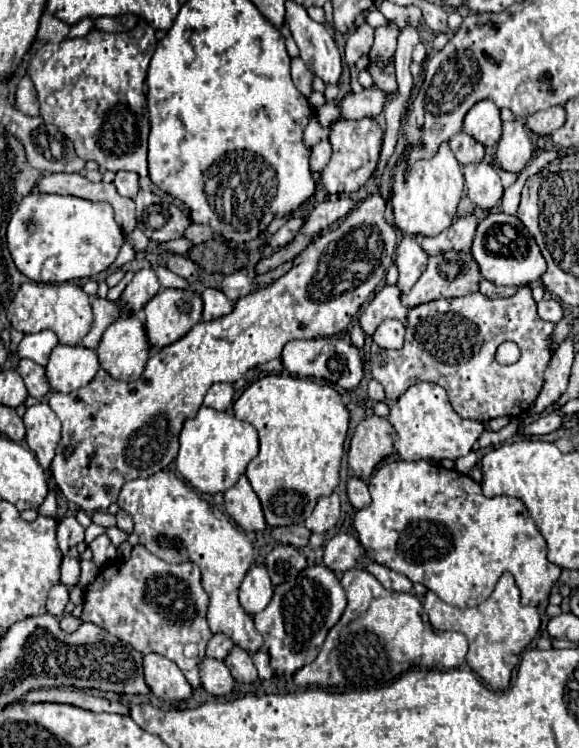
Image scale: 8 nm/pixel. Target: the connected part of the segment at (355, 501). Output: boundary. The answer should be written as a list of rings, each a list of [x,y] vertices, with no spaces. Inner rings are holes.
[[[350,478],[348,480],[348,498],[356,510],[362,510],[370,504],[370,492],[368,484],[360,478]]]

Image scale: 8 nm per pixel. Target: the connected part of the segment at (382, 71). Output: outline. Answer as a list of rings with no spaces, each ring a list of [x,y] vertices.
[[[394,60],[386,62],[382,68],[374,62],[368,64],[368,72],[372,74],[376,86],[380,90],[384,90],[386,94],[396,94],[398,92],[398,84],[396,84],[396,72],[394,72]]]

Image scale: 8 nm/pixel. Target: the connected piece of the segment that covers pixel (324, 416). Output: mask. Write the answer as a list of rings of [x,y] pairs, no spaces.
[[[270,374],[266,378],[260,378],[258,382],[254,382],[252,386],[248,386],[244,390],[244,394],[234,402],[234,414],[236,418],[252,424],[256,430],[258,430],[258,436],[260,436],[260,454],[248,464],[248,470],[246,470],[246,476],[254,488],[254,492],[258,494],[260,502],[262,502],[262,510],[264,510],[264,516],[266,516],[266,522],[268,526],[286,526],[286,524],[302,524],[314,510],[316,502],[320,496],[330,496],[334,492],[334,488],[338,486],[340,482],[340,464],[342,464],[342,454],[344,454],[344,438],[346,438],[346,432],[348,432],[348,420],[350,420],[350,414],[348,414],[348,408],[342,404],[342,396],[338,390],[334,390],[330,384],[318,384],[310,378],[292,378],[292,376],[280,376],[280,374]]]

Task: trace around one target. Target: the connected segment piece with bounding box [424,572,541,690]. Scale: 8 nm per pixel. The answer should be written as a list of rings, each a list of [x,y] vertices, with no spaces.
[[[504,572],[492,592],[492,596],[476,608],[460,610],[442,602],[434,592],[424,596],[424,612],[436,630],[456,630],[468,638],[470,650],[466,656],[468,666],[494,690],[506,690],[512,678],[512,670],[520,660],[524,648],[534,640],[541,626],[540,614],[536,608],[520,604],[520,590],[510,572]]]

